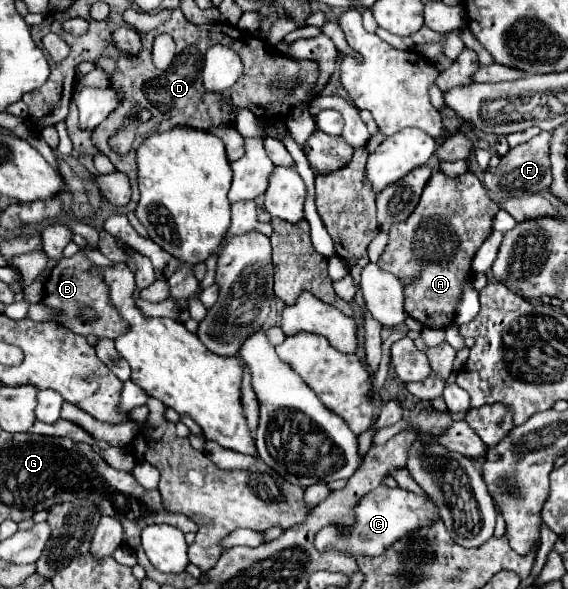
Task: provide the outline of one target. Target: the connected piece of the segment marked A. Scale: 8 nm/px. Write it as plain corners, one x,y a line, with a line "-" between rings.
440,171
432,173
414,213
406,221
394,223
390,227
388,245
378,259
378,267
396,275
398,279
420,275
420,279
414,285
404,287
404,309
410,317
428,327
448,327
454,321
454,311
462,295
462,285
466,283
472,271
470,269
472,257
476,255
478,247
486,241
486,237
492,233
492,219
496,213
498,205
488,197
486,189
482,187
482,183
474,173
464,173
458,179
440,175

